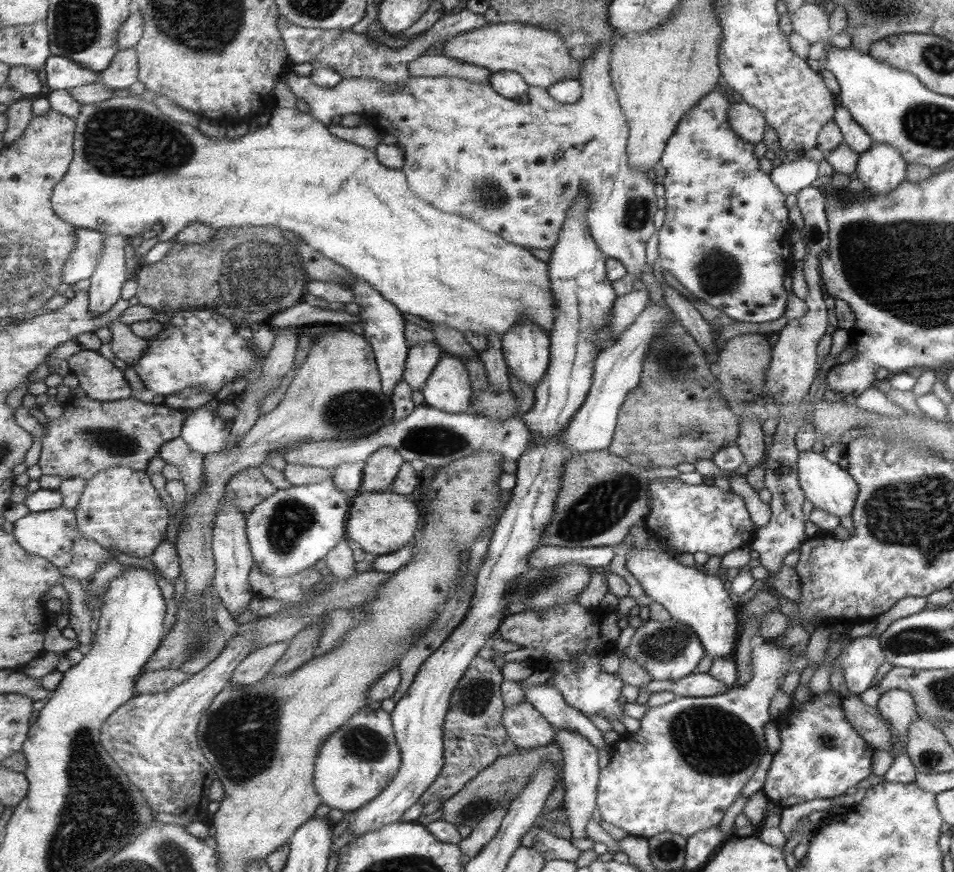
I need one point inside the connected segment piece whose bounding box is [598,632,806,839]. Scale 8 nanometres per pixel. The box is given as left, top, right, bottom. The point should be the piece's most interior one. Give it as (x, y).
(690, 756)

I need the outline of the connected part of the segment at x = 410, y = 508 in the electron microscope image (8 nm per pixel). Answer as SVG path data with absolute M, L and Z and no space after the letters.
M395 491L361 493L354 496L350 519L348 520L348 538L358 542L367 552L382 557L412 544L417 538L419 528L419 508L412 497Z

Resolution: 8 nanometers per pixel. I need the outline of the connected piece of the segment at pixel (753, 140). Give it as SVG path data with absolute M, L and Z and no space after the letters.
M734 101L727 114L729 115L730 129L739 135L739 138L750 142L752 145L761 142L766 120L763 120L760 111L747 103Z

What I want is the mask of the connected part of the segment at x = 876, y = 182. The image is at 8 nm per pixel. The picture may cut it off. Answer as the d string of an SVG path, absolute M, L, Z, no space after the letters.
M872 143L865 152L859 155L853 177L858 178L871 194L884 195L906 179L907 165L902 154L894 146L885 143Z

